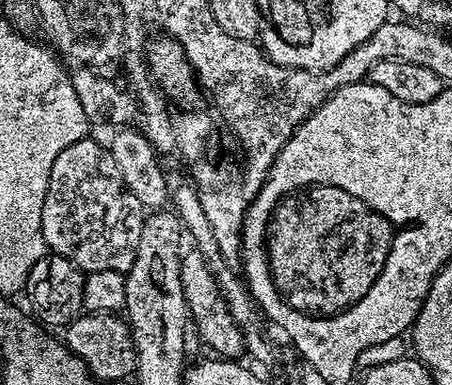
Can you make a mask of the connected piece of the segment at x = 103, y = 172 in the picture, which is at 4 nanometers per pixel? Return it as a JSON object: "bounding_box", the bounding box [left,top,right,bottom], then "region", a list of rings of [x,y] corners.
{"bounding_box":[40,137,146,273],"region":[[[85,137],[76,139],[73,145],[62,149],[51,166],[48,175],[47,193],[44,195],[40,231],[44,244],[56,255],[64,256],[85,273],[102,270],[116,270],[126,273],[135,257],[140,233],[146,218],[146,209],[134,197],[118,173],[111,150],[98,142]]]}

